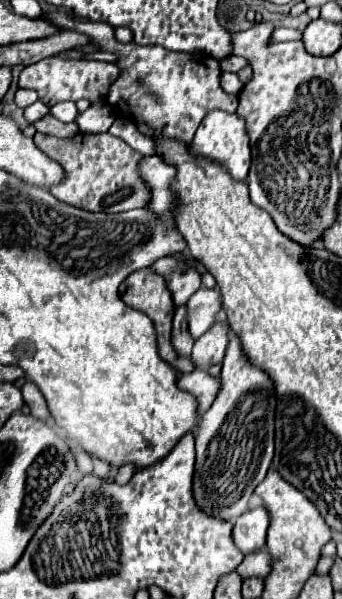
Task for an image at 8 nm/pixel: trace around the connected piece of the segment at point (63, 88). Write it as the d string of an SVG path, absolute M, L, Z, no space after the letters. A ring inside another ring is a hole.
M52 57L48 61L38 61L28 65L20 73L18 85L24 89L34 89L38 93L38 99L46 105L54 105L58 101L78 101L88 99L90 103L96 103L106 97L108 85L118 75L118 67L104 61L86 61L86 59L60 59Z

